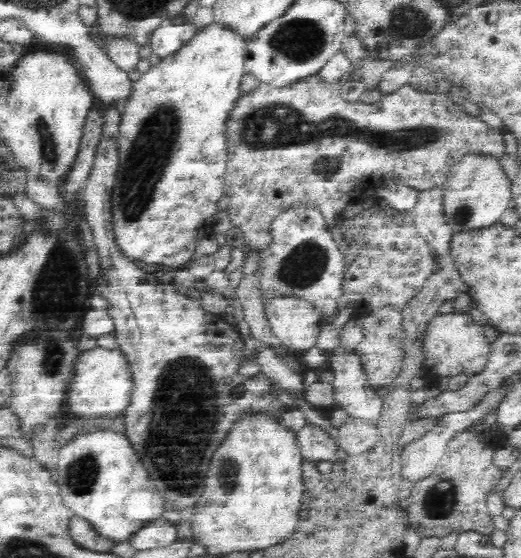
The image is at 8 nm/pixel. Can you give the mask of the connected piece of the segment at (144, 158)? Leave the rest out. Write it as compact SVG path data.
M212 23L198 32L184 47L176 53L165 57L163 60L154 60L148 71L140 78L131 83L131 92L121 107L121 123L119 126L118 152L119 165L115 177L110 212L112 216L113 236L121 253L140 267L153 270L168 276L171 272L184 269L184 265L192 259L195 245L202 238L210 235L218 211L218 201L224 194L224 175L226 175L226 161L228 161L228 137L226 137L226 123L230 119L230 113L240 97L241 79L245 74L244 61L247 44L241 37L234 35L231 31Z

